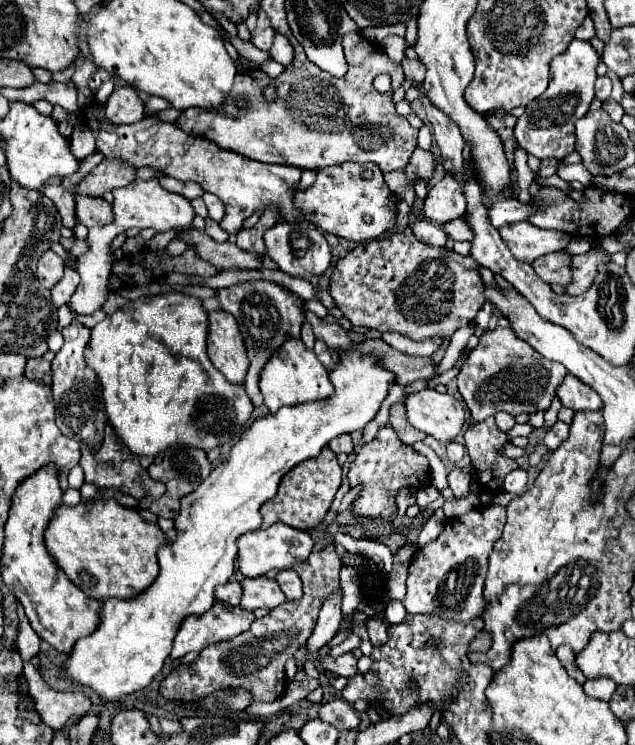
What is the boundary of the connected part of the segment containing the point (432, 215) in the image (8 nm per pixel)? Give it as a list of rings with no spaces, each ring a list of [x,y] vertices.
[[[446,174],[434,188],[430,188],[428,198],[424,200],[426,218],[438,224],[460,218],[464,210],[464,194],[460,194],[460,182],[456,182],[452,174]]]

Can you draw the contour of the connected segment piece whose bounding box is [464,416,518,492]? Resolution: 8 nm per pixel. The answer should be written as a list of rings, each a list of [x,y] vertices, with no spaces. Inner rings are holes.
[[[494,416],[476,422],[466,430],[466,450],[476,468],[478,482],[488,492],[500,492],[508,472],[516,470],[518,464],[512,458],[504,458],[498,450],[508,444],[506,434],[496,426]]]

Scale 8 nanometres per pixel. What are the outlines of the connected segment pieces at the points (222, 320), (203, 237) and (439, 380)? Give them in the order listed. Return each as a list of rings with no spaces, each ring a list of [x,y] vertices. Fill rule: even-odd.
[[[210,312],[208,318],[208,356],[226,380],[242,386],[248,372],[248,354],[238,324],[228,312]]]
[[[190,230],[190,232],[182,232],[180,238],[186,244],[194,244],[200,258],[214,264],[218,270],[226,270],[226,268],[246,270],[246,268],[260,268],[262,266],[262,258],[264,258],[262,254],[248,254],[228,240],[216,242],[206,232]]]
[[[454,366],[452,370],[448,370],[446,374],[441,374],[432,379],[427,388],[434,389],[435,385],[442,384],[447,387],[447,393],[450,395],[456,394],[456,376],[458,376],[458,366]]]

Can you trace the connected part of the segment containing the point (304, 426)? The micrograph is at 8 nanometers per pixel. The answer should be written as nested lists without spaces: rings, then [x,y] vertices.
[[[340,350],[336,366],[330,370],[330,382],[334,384],[334,394],[326,400],[280,408],[276,414],[266,414],[262,418],[256,418],[244,430],[240,440],[232,446],[228,458],[224,458],[220,464],[212,468],[210,476],[198,486],[196,492],[180,500],[180,514],[174,518],[176,538],[172,544],[162,546],[158,550],[158,564],[160,564],[158,578],[154,580],[152,586],[148,586],[148,590],[140,592],[136,598],[104,600],[102,622],[98,630],[86,638],[80,638],[72,654],[64,662],[64,672],[70,678],[80,682],[82,686],[92,688],[94,692],[100,694],[100,698],[108,702],[150,686],[150,682],[162,670],[166,658],[170,656],[172,640],[182,620],[186,616],[202,616],[212,608],[214,588],[218,584],[226,584],[234,572],[238,536],[260,528],[262,524],[260,506],[272,496],[276,496],[282,476],[290,472],[296,464],[308,458],[316,458],[332,438],[346,432],[352,434],[356,430],[364,430],[364,426],[370,420],[374,420],[374,416],[378,414],[380,404],[388,396],[388,390],[396,382],[396,378],[390,370],[382,368],[376,356],[360,354],[356,350]]]

